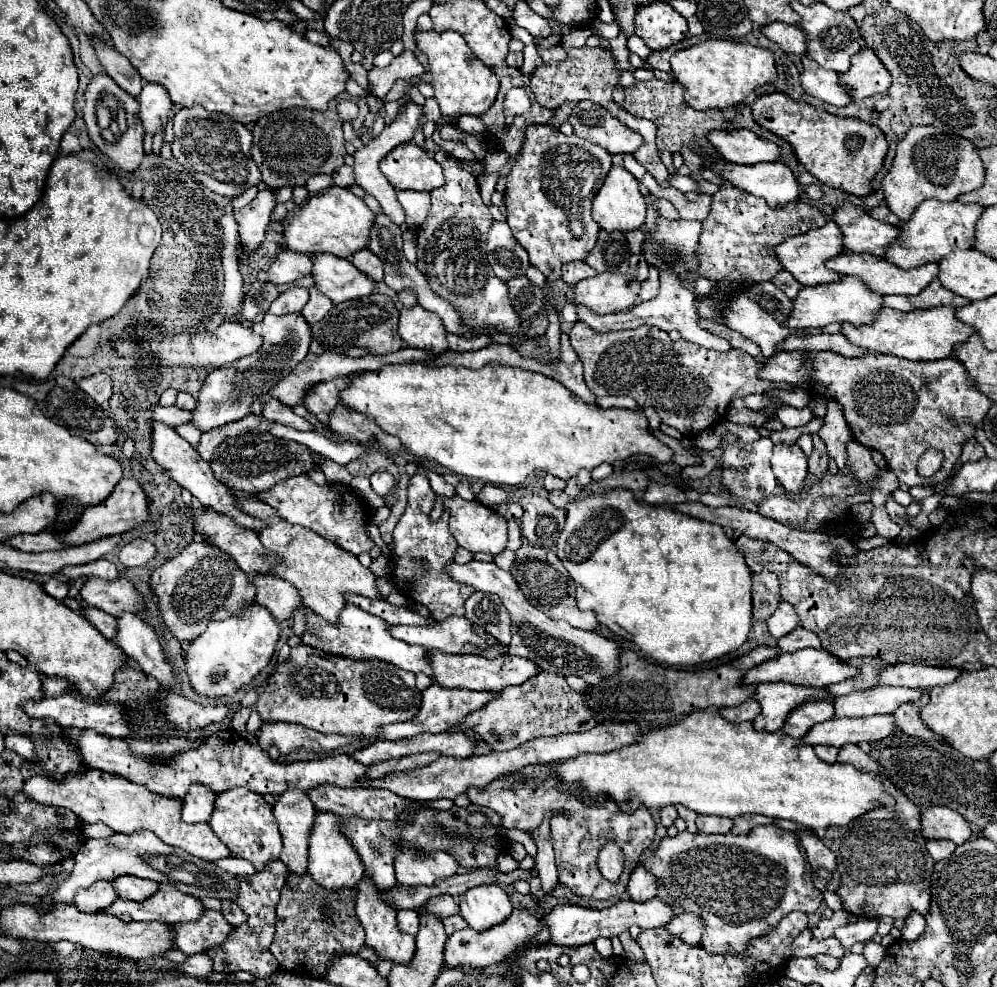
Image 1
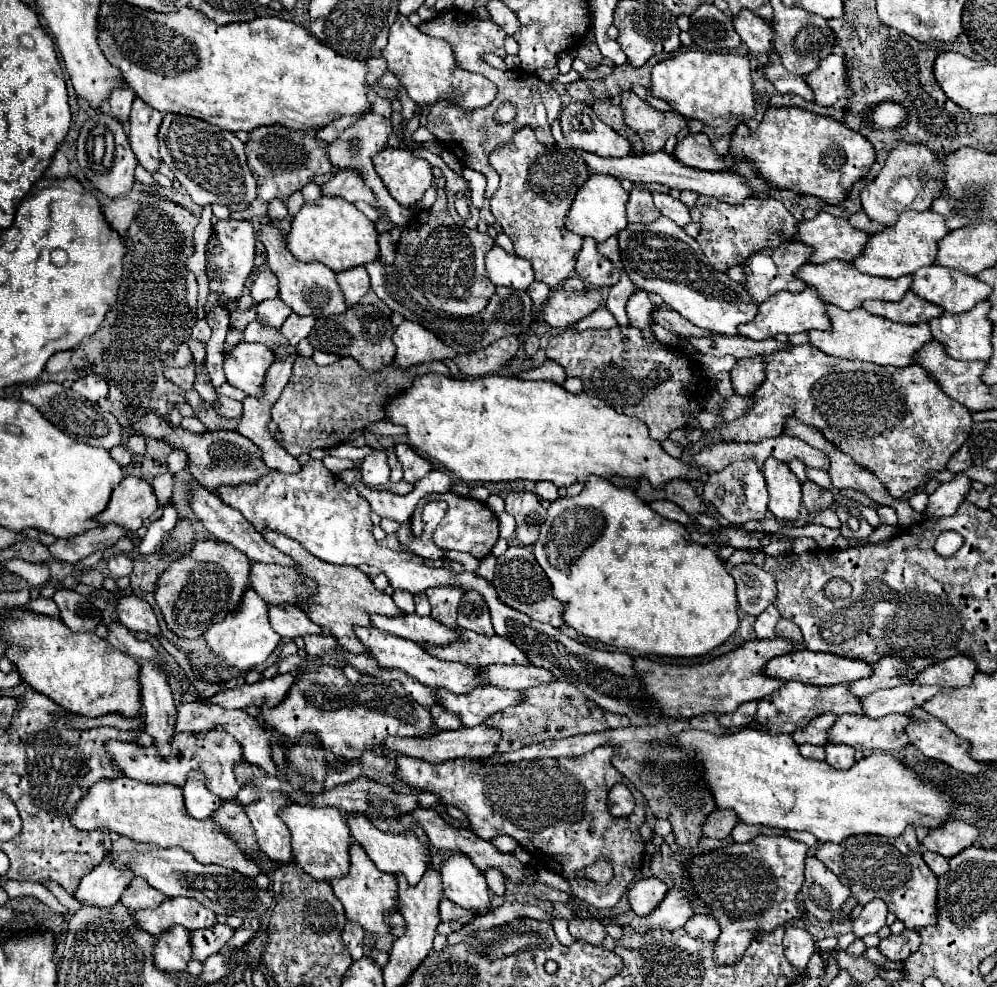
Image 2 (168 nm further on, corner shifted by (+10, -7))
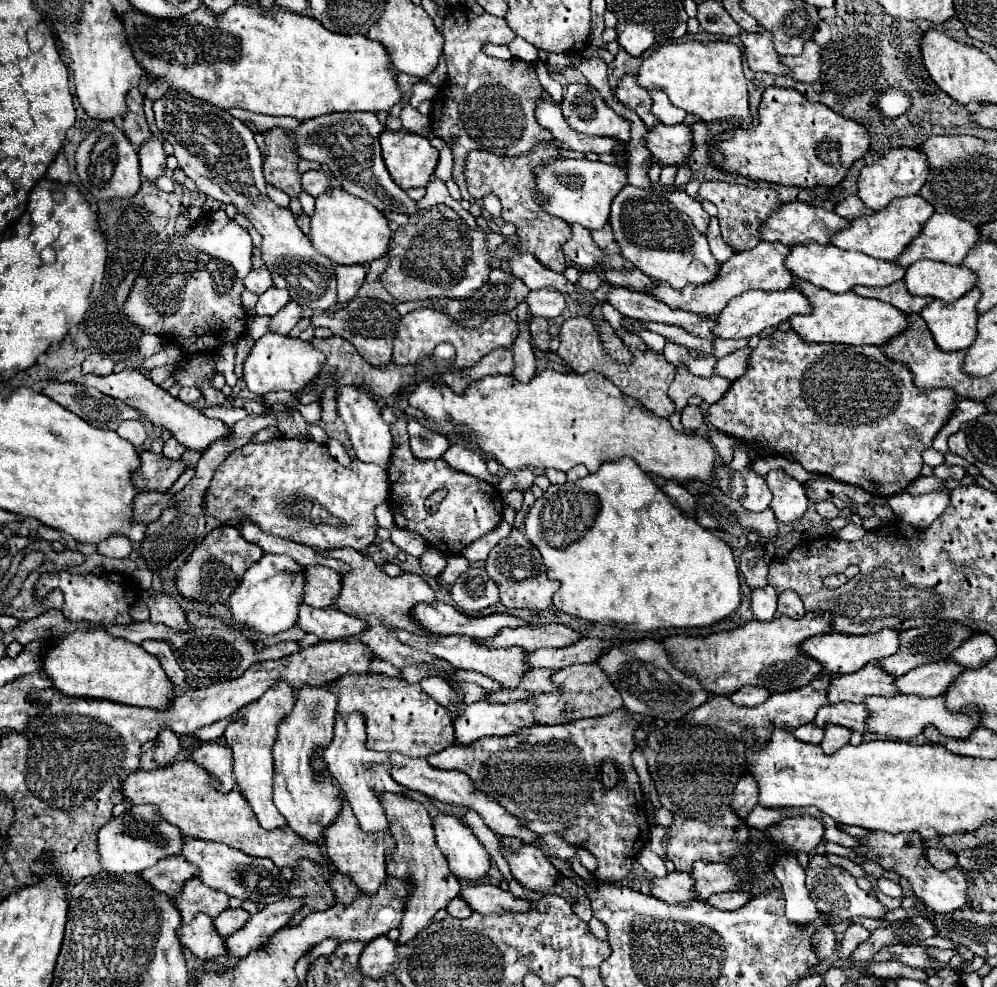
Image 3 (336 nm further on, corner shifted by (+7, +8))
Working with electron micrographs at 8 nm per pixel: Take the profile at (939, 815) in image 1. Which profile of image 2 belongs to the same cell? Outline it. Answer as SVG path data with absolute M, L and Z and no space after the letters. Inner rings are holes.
M947 820L939 828L931 828L929 834L923 840L923 848L937 852L945 858L951 858L971 846L977 840L979 832L977 828L971 828L969 824L957 822L957 820Z

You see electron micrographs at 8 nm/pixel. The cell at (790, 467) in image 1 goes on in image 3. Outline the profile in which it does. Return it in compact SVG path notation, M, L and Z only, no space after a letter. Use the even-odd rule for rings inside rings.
M770 471L766 477L766 485L772 493L770 509L774 511L776 519L782 523L790 523L800 519L808 509L808 499L804 493L804 485L798 483L794 477L786 475L784 471Z

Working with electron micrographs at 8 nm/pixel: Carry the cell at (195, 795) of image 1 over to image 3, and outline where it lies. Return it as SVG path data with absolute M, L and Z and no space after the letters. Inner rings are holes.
M202 743L192 753L192 759L222 781L222 793L228 793L236 787L236 777L232 771L232 749L228 745Z

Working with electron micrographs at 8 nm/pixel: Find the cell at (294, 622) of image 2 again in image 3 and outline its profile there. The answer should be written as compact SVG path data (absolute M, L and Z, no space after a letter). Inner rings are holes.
M302 605L298 625L306 633L314 633L322 641L354 637L370 627L366 621L352 617L352 615L346 615L346 613L338 611L336 607L314 609L310 605Z

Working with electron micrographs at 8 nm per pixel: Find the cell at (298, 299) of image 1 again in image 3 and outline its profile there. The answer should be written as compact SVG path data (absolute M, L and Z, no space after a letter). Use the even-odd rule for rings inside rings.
M270 287L266 293L260 295L260 301L256 305L256 313L258 315L276 315L282 307L286 307L290 303L290 295L286 293L286 289L276 289Z

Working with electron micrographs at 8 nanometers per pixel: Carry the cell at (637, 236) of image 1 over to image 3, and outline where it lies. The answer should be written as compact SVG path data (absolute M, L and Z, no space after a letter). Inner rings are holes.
M606 223L600 231L592 231L592 239L594 239L594 243L596 243L600 249L606 249L610 243L614 243L610 223Z

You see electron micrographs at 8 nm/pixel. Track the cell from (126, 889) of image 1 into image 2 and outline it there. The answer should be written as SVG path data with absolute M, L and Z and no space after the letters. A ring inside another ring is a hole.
M133 878L129 888L125 888L125 892L121 894L121 904L131 908L131 910L143 910L143 908L157 908L167 896L163 896L163 892L151 888L145 880Z

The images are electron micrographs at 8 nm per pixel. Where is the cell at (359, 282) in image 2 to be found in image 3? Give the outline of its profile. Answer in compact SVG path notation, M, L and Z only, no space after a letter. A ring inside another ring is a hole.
M336 265L336 279L338 279L338 289L336 289L336 303L346 305L350 299L356 297L358 289L364 283L366 277L366 269L364 265Z

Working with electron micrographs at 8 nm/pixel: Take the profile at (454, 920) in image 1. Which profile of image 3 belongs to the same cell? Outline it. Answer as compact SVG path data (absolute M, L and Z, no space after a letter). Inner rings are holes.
M454 897L454 899L448 903L446 911L448 911L452 917L460 917L460 919L464 919L464 917L470 917L470 915L472 915L470 905L466 905L466 901L464 901L462 897Z

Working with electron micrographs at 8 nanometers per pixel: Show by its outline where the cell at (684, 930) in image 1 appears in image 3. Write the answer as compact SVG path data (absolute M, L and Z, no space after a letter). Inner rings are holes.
M726 891L726 893L716 893L708 899L710 905L716 905L718 909L726 909L726 911L734 911L742 905L746 905L752 899L752 893L748 891Z

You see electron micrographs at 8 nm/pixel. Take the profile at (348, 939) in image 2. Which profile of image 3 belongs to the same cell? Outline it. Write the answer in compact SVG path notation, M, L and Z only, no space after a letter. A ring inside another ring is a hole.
M176 761L174 765L160 767L154 771L134 771L126 777L122 785L124 797L132 805L146 805L154 803L158 805L162 817L170 821L172 825L180 827L186 837L204 839L204 841L220 841L228 847L240 849L242 853L248 853L252 857L268 857L272 859L280 869L298 869L300 859L310 859L318 867L328 869L330 873L330 887L336 893L336 899L342 903L350 903L356 895L356 885L350 877L342 875L330 859L322 853L318 843L304 841L300 835L296 835L290 827L266 831L260 827L252 807L248 805L246 797L242 797L240 791L222 793L220 781L214 779L204 767L196 765L194 761Z

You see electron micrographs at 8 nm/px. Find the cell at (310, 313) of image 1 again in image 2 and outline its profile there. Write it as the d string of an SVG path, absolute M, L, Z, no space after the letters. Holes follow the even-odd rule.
M291 314L283 322L281 332L283 332L283 336L287 336L291 346L297 346L303 338L309 336L313 324L315 324L315 316L297 316L297 314Z

